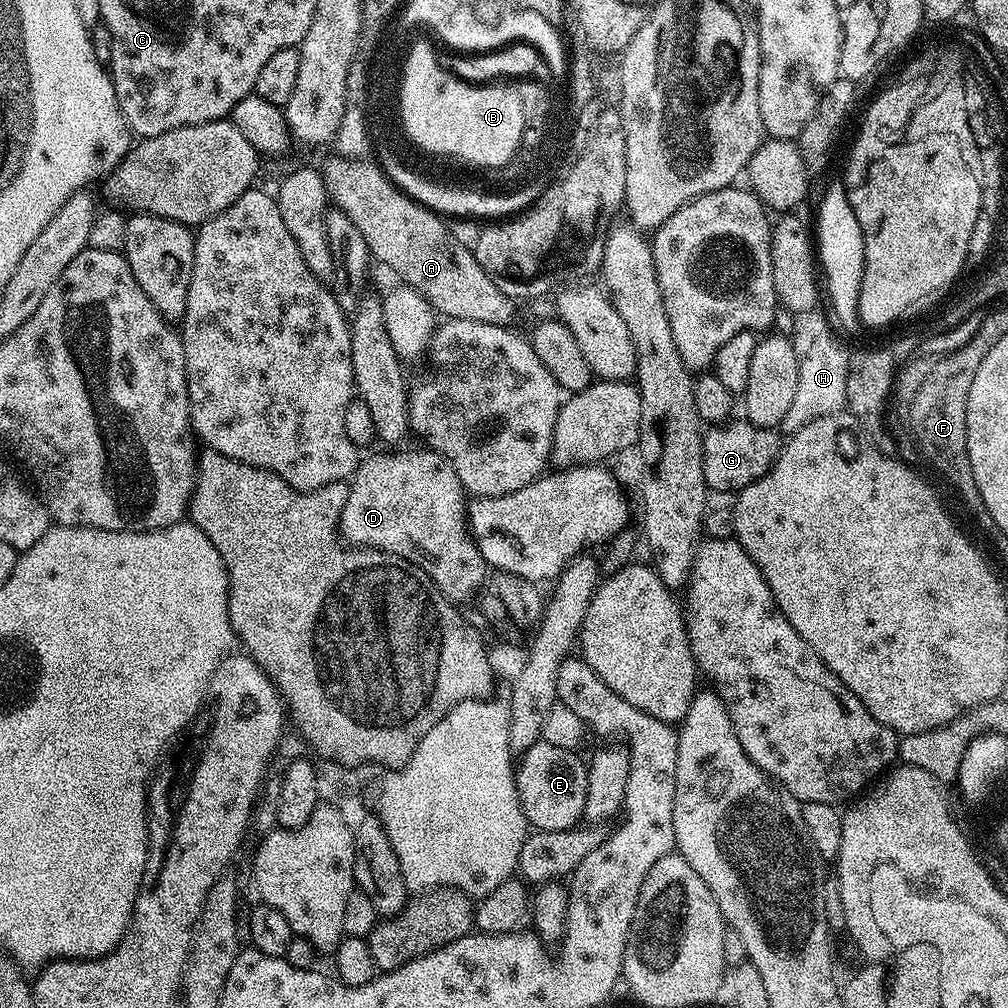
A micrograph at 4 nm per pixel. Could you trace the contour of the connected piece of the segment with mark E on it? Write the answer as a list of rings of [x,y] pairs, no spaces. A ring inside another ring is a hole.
[[[540,739],[530,750],[519,753],[515,765],[516,789],[524,816],[533,829],[570,830],[584,820],[586,806],[586,778],[588,764],[576,757],[570,748],[550,746],[550,742]]]

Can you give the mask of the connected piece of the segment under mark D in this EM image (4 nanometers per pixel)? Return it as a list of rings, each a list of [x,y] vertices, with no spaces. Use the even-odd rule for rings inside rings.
[[[380,450],[377,456],[365,455],[360,463],[356,465],[356,472],[350,477],[348,484],[348,497],[346,498],[346,506],[340,508],[340,523],[338,525],[338,532],[341,537],[349,545],[359,546],[361,548],[377,548],[383,552],[396,554],[401,561],[418,566],[422,570],[426,570],[426,574],[430,574],[430,578],[438,586],[438,590],[442,590],[442,594],[447,600],[452,601],[457,606],[464,606],[464,603],[475,597],[481,591],[480,587],[485,587],[486,581],[490,576],[490,569],[488,563],[482,558],[482,554],[478,550],[476,540],[472,537],[468,526],[468,505],[469,501],[466,499],[466,493],[462,482],[458,478],[458,474],[454,470],[454,466],[450,466],[450,462],[444,456],[439,456],[437,452],[431,450],[423,450],[424,452],[400,452],[404,450]]]

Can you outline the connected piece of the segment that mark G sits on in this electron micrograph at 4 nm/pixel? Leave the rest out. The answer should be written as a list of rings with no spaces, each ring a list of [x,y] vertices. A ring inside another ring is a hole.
[[[729,418],[723,424],[713,424],[703,433],[704,445],[702,446],[702,474],[704,475],[704,484],[713,493],[732,492],[739,494],[746,486],[750,486],[764,472],[768,471],[770,466],[780,457],[782,447],[782,436],[777,429],[759,428],[754,426],[747,418]]]

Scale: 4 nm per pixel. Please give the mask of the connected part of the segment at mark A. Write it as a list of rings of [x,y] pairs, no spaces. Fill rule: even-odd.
[[[335,158],[328,160],[322,167],[324,185],[331,203],[349,216],[350,221],[358,226],[365,238],[366,246],[373,257],[376,256],[396,276],[401,276],[409,288],[418,290],[422,298],[431,306],[432,311],[449,320],[469,320],[487,324],[511,325],[512,315],[518,307],[517,301],[508,296],[478,266],[475,251],[460,240],[452,237],[452,232],[443,224],[441,217],[432,209],[416,203],[412,197],[400,191],[388,180],[380,164],[371,164],[368,158]]]

